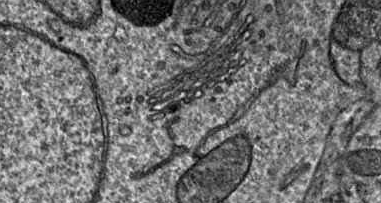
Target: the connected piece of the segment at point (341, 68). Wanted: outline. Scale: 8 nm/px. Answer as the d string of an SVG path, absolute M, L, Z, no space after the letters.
M330 38L329 55L332 66L341 81L348 85L360 85L360 52L341 46Z

